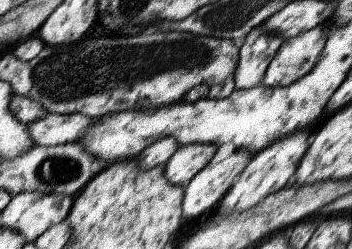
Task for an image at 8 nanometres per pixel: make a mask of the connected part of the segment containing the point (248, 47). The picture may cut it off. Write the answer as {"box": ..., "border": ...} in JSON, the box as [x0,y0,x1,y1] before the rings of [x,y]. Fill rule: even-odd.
{"box":[234,27,283,89],"border":[[[264,27],[252,29],[239,49],[239,63],[234,75],[235,88],[249,89],[260,85],[270,61],[283,42],[280,35]]]}

